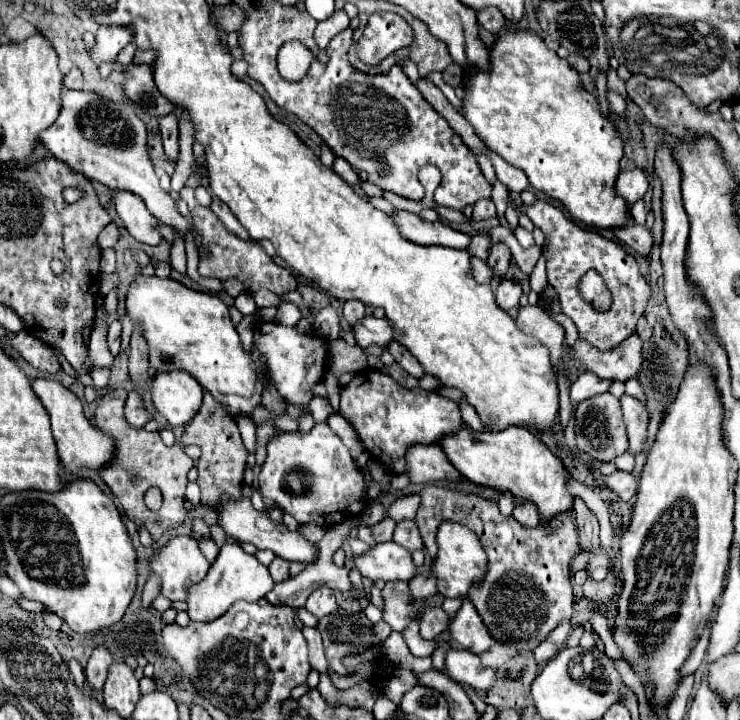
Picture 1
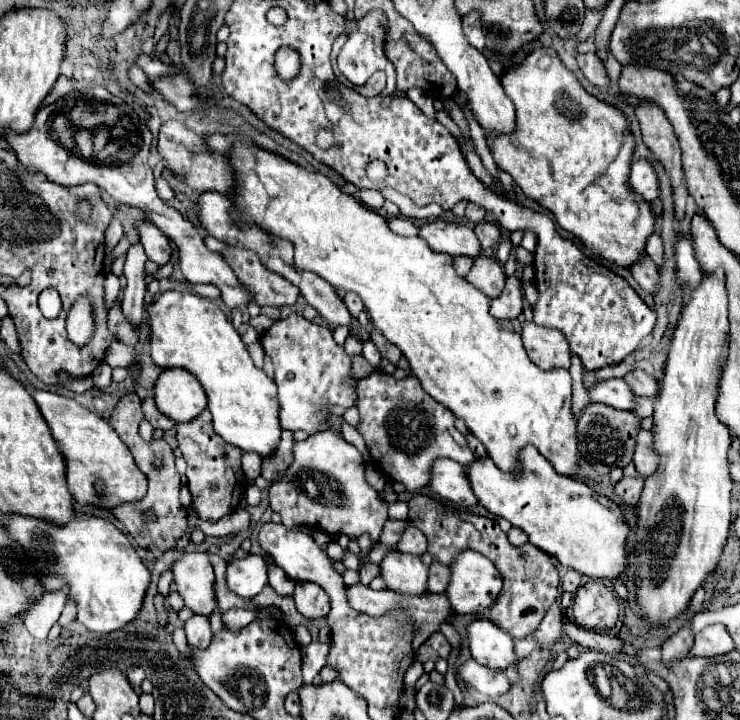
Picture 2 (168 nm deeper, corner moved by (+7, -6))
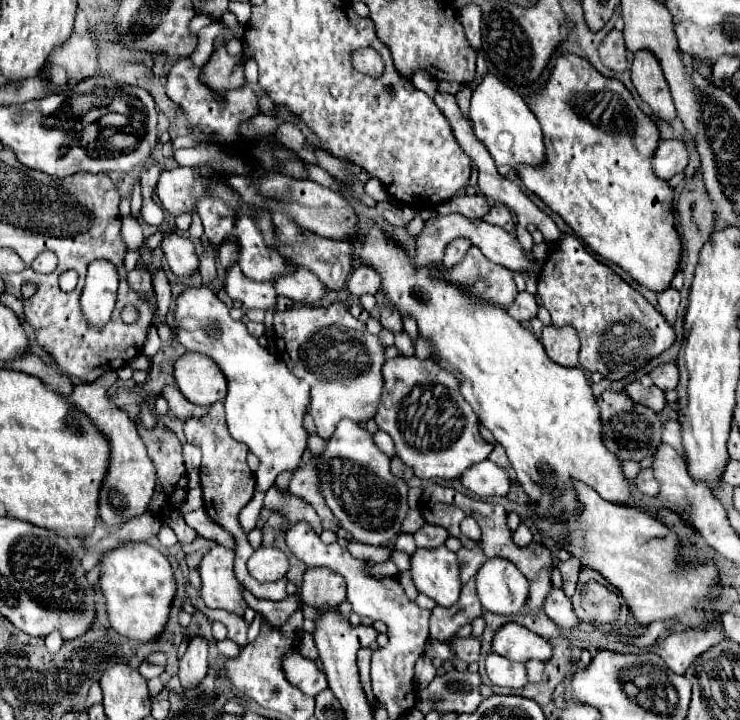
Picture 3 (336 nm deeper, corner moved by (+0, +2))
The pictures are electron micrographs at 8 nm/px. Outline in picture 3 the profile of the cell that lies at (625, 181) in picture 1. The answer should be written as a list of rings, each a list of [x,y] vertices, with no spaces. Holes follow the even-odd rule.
[[[683,139],[661,141],[653,157],[653,169],[661,179],[669,181],[675,173],[687,167],[687,161],[689,161],[689,147]]]

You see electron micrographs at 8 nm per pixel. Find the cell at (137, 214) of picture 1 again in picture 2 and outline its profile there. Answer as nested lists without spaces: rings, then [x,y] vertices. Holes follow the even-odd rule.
[[[138,221],[136,227],[138,227],[140,243],[146,249],[148,259],[154,261],[154,263],[158,263],[158,265],[166,265],[170,261],[170,255],[172,255],[170,241],[148,221]]]

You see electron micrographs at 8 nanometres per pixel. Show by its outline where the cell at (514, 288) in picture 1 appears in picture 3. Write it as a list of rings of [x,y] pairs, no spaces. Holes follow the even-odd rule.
[[[521,291],[515,299],[515,303],[511,305],[511,309],[507,309],[507,313],[515,319],[515,321],[521,321],[521,323],[529,323],[535,315],[537,315],[537,299],[527,293],[527,291]]]

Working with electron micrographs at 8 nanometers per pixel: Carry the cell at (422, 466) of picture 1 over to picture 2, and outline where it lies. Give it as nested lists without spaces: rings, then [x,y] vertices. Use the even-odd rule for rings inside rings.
[[[436,459],[430,469],[430,483],[428,487],[438,493],[444,501],[472,507],[476,505],[476,497],[472,495],[470,483],[464,473],[464,465],[452,459]]]

